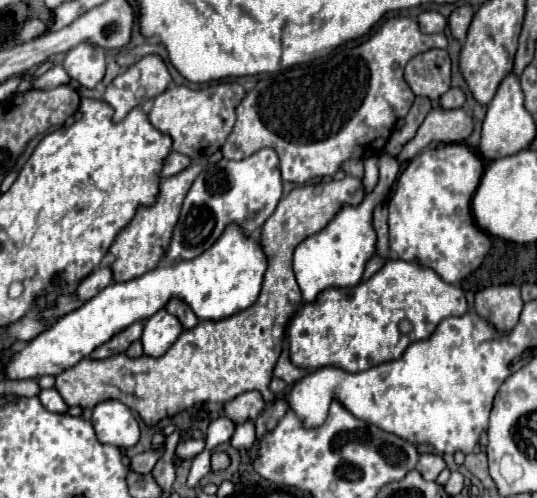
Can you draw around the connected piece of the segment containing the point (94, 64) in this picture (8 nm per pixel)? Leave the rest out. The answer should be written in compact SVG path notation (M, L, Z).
M80 43L66 53L64 69L74 81L92 89L105 75L106 52L96 45Z

